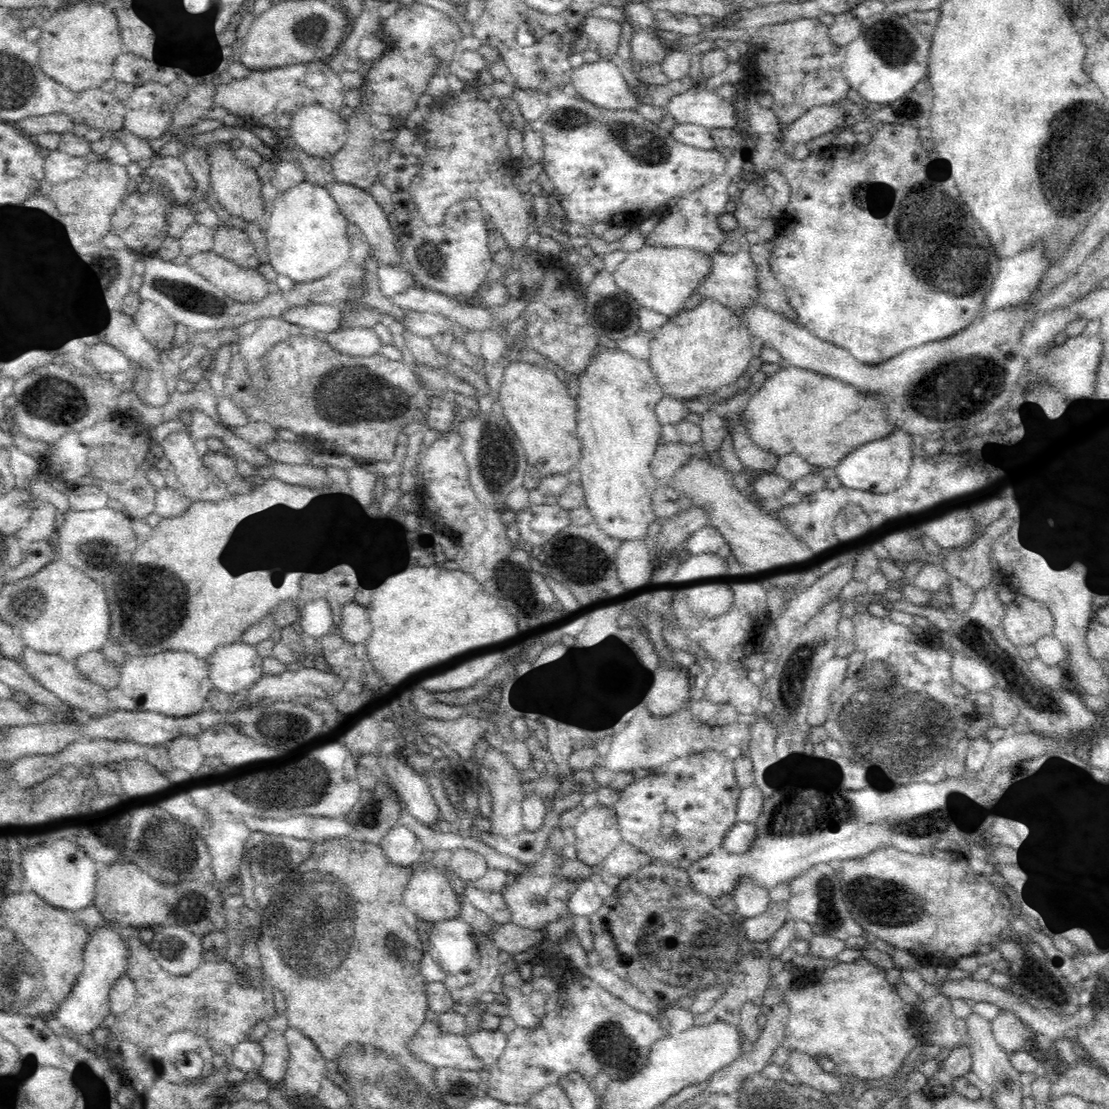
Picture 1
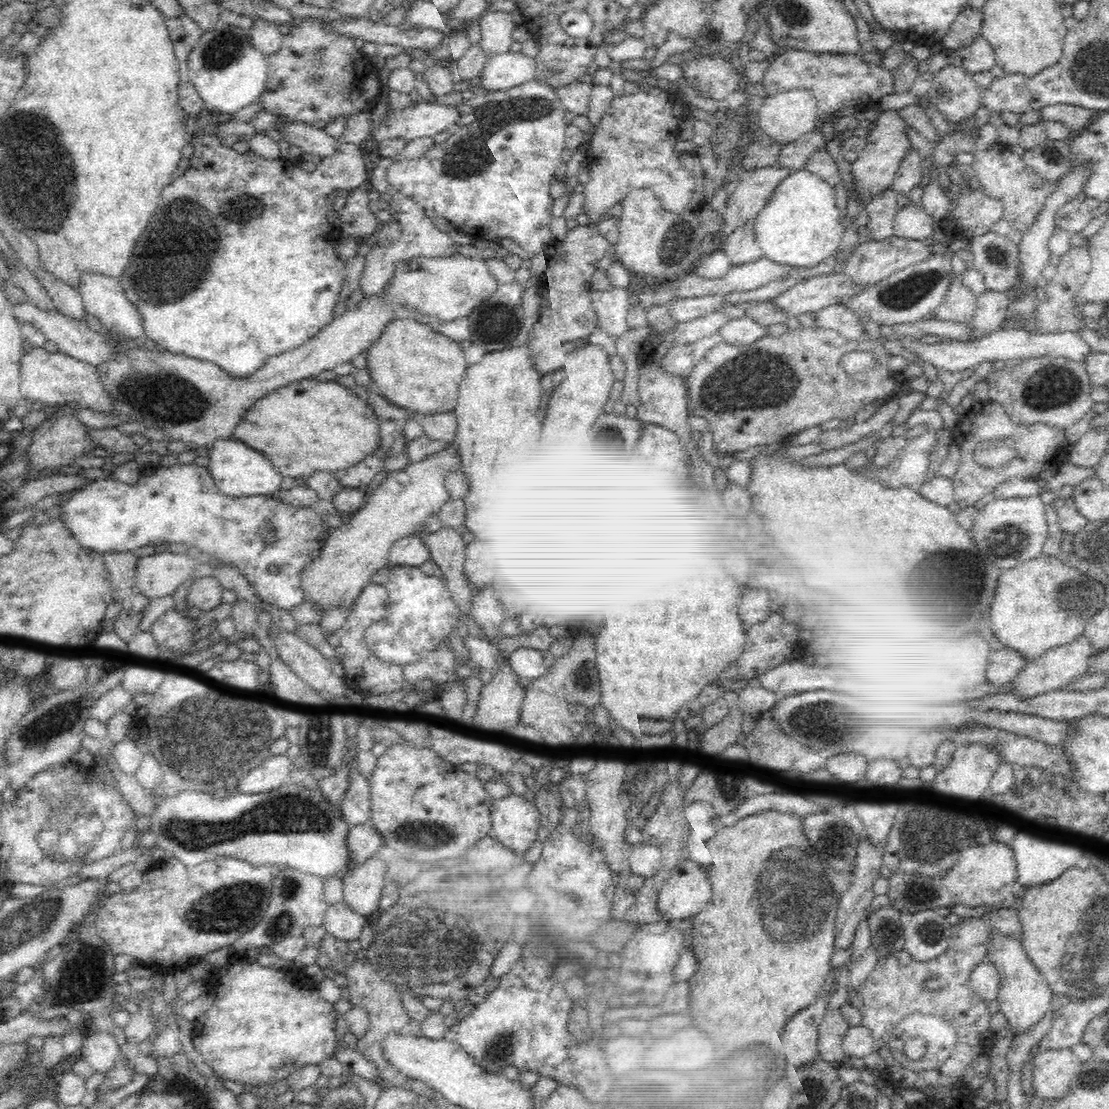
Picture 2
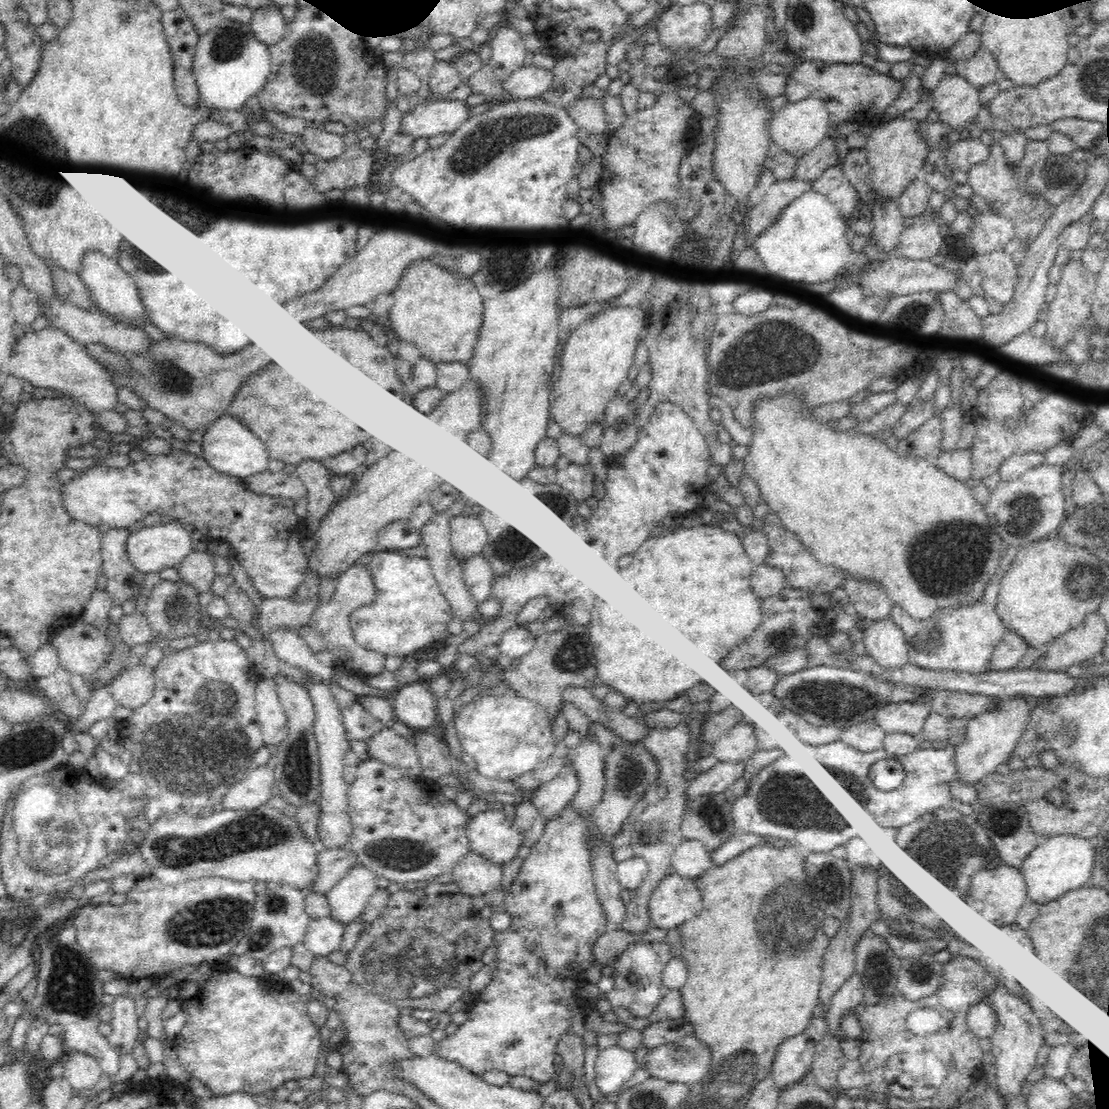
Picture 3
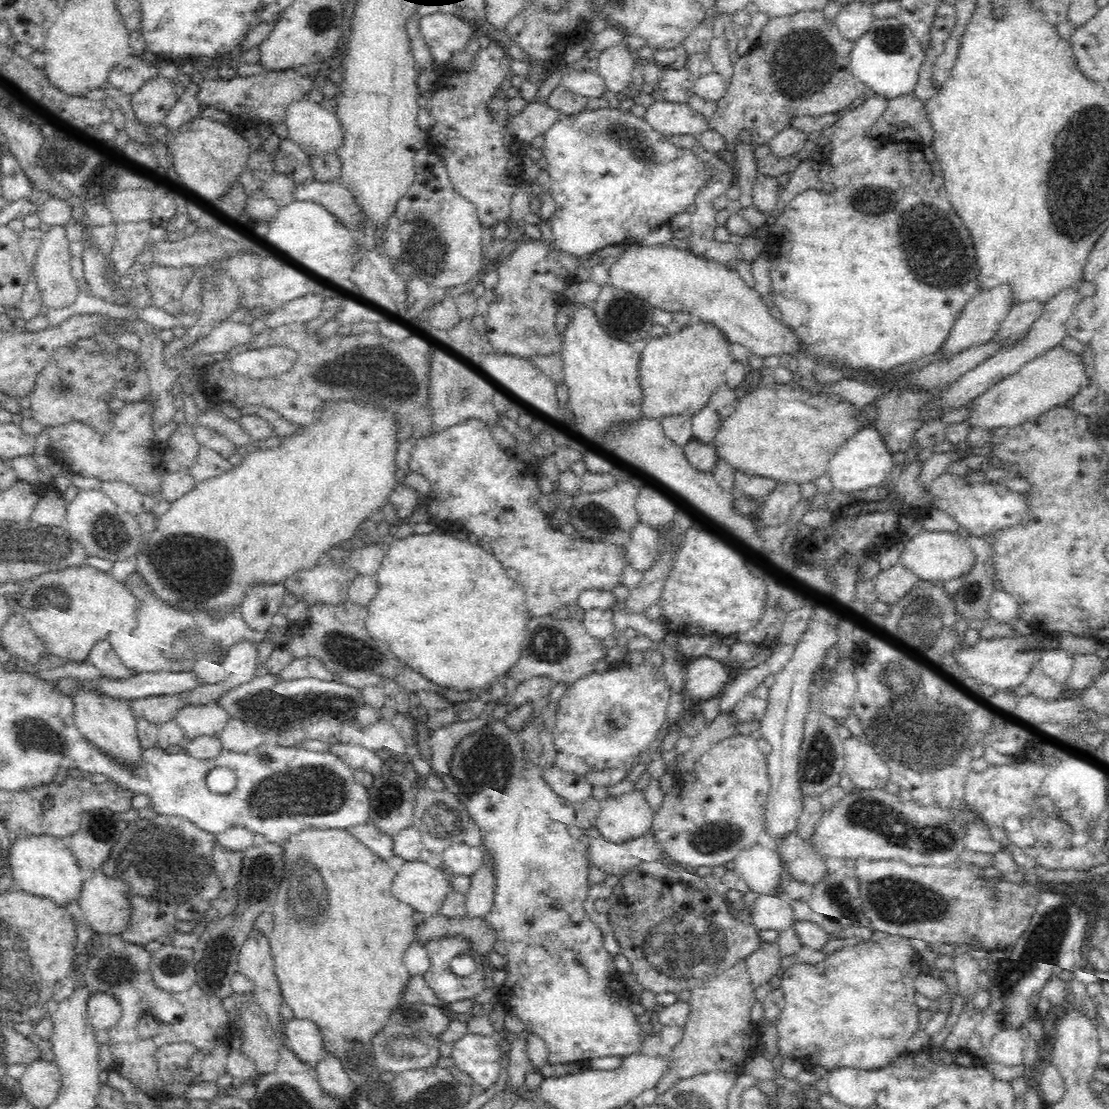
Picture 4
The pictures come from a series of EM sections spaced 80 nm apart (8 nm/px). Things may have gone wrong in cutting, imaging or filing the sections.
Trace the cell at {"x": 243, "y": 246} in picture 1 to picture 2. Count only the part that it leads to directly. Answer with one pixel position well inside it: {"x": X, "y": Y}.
{"x": 882, "y": 209}

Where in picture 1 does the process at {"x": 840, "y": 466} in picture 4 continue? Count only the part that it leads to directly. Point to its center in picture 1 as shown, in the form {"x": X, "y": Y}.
{"x": 881, "y": 466}

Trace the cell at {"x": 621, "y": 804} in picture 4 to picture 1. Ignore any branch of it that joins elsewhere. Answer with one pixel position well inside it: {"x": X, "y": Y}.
{"x": 596, "y": 834}

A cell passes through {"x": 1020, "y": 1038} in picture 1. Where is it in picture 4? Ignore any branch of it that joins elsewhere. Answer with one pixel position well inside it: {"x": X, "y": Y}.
{"x": 1007, "y": 1049}

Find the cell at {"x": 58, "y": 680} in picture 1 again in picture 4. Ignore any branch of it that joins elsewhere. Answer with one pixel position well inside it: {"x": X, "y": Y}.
{"x": 17, "y": 639}

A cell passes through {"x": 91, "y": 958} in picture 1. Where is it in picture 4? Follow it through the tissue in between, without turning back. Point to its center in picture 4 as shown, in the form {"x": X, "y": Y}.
{"x": 74, "y": 1044}

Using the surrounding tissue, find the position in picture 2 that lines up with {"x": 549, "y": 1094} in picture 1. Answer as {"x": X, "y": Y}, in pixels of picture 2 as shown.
{"x": 563, "y": 1097}

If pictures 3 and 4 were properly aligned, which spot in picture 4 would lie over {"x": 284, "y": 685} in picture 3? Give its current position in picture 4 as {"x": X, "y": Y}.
{"x": 833, "y": 660}

